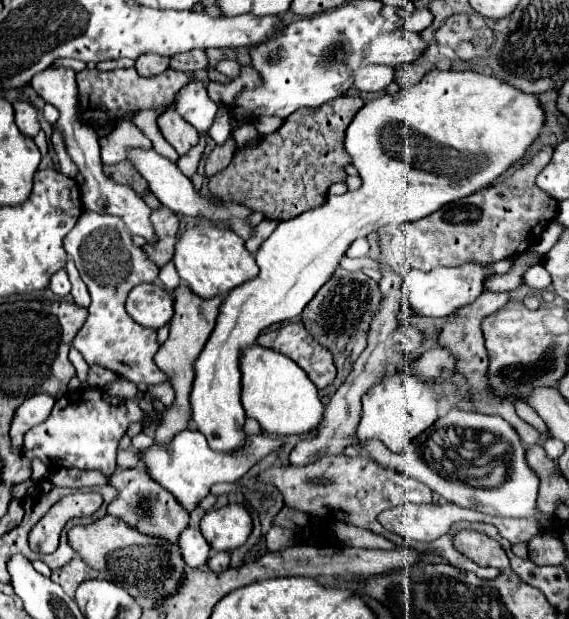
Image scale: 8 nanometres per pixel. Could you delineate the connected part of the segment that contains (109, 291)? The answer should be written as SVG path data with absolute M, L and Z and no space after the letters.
M85 210L75 228L65 236L63 248L77 264L77 270L91 294L87 322L73 340L73 346L85 356L87 364L109 368L133 384L145 382L147 386L153 386L171 382L169 374L159 372L153 360L155 352L161 348L157 342L157 330L137 326L125 312L125 298L131 289L141 282L157 280L159 268L147 260L139 246L131 242L123 220L117 216Z

